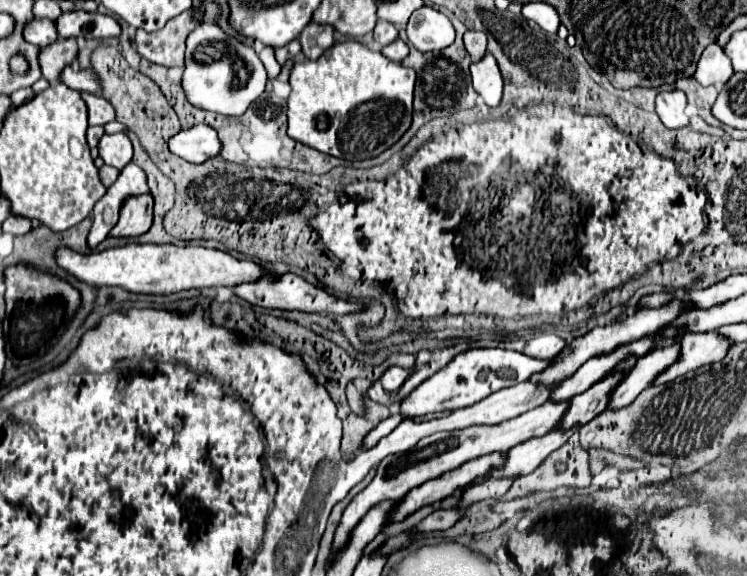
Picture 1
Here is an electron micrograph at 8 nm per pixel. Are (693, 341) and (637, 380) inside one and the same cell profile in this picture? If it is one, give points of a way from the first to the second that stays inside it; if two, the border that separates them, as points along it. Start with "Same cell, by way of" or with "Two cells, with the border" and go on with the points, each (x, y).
Two cells, with the border (653, 385), (657, 377), (661, 377), (663, 373), (679, 362), (679, 359), (682, 357), (681, 341)

